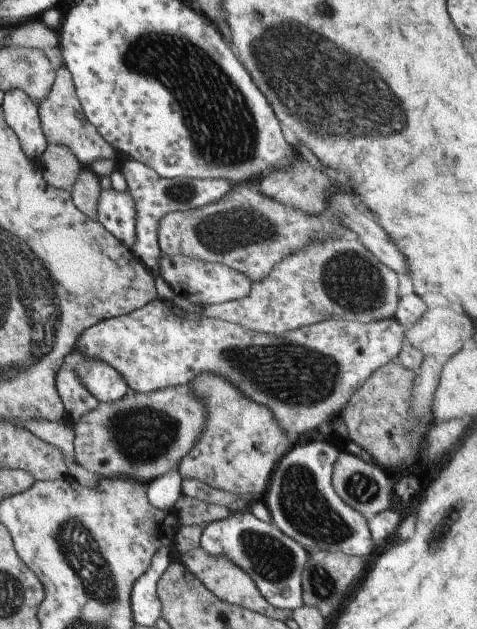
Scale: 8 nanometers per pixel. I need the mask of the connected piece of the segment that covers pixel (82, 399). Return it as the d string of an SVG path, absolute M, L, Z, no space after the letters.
M60 368L56 375L56 388L66 410L67 421L72 424L98 406L99 401L84 388L74 370Z

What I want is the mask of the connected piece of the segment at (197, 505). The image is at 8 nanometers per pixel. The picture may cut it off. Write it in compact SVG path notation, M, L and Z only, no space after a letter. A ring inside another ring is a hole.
M182 495L174 506L179 525L201 526L216 520L222 520L231 512L220 505Z

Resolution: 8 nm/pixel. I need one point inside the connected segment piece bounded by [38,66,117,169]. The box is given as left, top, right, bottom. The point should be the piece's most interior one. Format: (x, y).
(62, 118)

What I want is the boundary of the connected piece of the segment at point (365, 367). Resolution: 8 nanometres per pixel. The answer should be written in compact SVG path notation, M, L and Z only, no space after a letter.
M156 299L127 315L102 320L80 334L78 346L88 360L104 360L112 366L136 393L149 393L168 386L191 384L200 374L216 374L234 384L246 398L268 406L274 420L284 428L293 444L300 436L316 430L324 422L333 422L341 414L350 396L370 378L370 375L393 359L398 359L405 342L406 328L394 319L377 320L370 324L352 322L340 317L286 332L284 336L257 333L240 325L188 314L171 300Z

